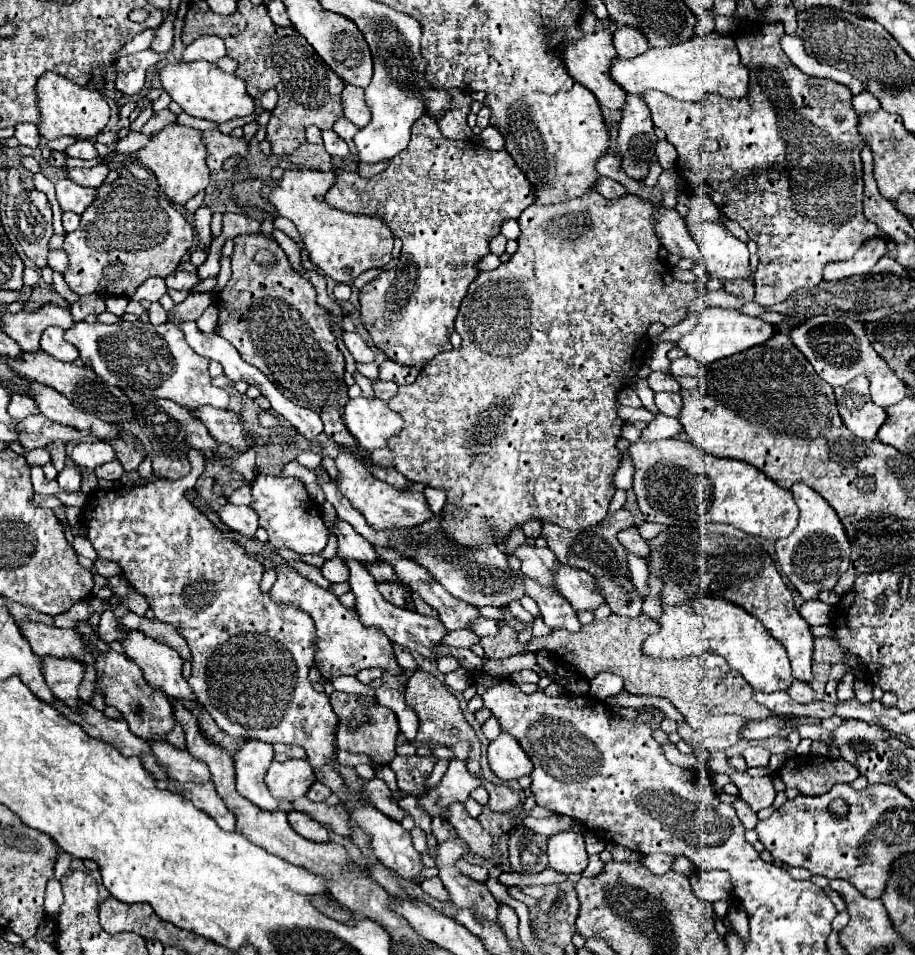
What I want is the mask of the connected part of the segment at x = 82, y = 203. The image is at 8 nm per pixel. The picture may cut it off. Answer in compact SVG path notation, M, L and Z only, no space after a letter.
M59 180L55 184L55 190L57 190L59 206L75 214L83 214L85 208L89 208L95 200L95 188L85 188L71 180Z

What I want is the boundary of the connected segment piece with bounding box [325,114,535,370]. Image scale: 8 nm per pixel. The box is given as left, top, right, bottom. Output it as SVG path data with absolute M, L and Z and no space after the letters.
M429 114L413 124L409 146L391 158L385 172L371 178L363 178L355 172L337 172L335 178L337 182L325 198L333 208L381 216L389 224L393 236L403 240L399 264L361 288L359 312L361 324L389 360L421 370L435 354L451 350L449 334L459 304L465 298L471 280L477 276L477 268L473 268L475 260L489 254L489 240L499 234L503 220L519 218L521 212L533 204L535 192L507 152L487 150L477 140L449 140L441 134Z

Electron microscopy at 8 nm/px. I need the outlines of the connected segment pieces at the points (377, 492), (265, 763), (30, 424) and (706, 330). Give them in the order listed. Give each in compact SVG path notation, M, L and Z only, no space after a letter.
M339 454L335 458L337 470L339 470L339 480L337 486L339 490L351 500L353 508L357 508L367 524L375 530L387 530L387 528L413 528L421 524L423 520L431 518L431 510L427 506L427 500L421 492L407 492L407 490L395 490L389 484L379 482L359 460L355 460L351 454Z
M245 740L235 754L237 792L263 810L291 810L291 802L275 800L263 778L273 760L273 746L261 740Z
M35 414L35 416L27 416L23 420L17 422L19 428L19 444L25 450L33 450L33 448L45 448L49 442L53 440L87 440L87 432L79 432L71 426L63 426L57 424L49 418L45 418L43 414Z
M707 308L701 318L699 324L685 334L677 346L681 350L685 350L689 356L693 356L702 366L708 366L711 362L717 362L721 358L729 358L733 354L739 354L747 348L765 344L769 338L773 336L773 326L763 322L761 318L755 316L745 316L739 310L725 310L725 308Z

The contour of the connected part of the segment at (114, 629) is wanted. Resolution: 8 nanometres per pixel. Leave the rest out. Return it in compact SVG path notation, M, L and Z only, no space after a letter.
M101 614L101 622L99 622L99 636L101 636L105 642L123 640L125 632L119 630L119 620L115 618L115 614Z

